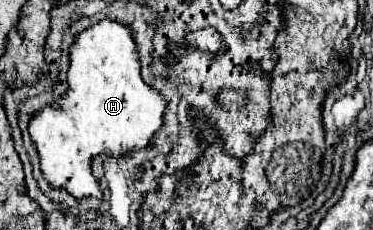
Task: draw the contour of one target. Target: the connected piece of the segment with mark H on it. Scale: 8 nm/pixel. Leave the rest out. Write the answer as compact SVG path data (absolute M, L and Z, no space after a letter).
M104 18L96 24L92 24L90 28L86 28L84 32L76 34L74 42L70 44L70 68L68 68L68 90L66 94L62 94L54 104L46 104L38 114L30 114L30 122L28 122L28 132L30 132L30 138L32 138L32 144L40 156L40 170L46 178L46 182L50 184L52 190L66 190L70 196L74 196L78 202L82 202L84 198L96 198L96 200L102 200L102 188L100 188L100 182L98 178L92 174L92 162L96 156L112 156L112 158L122 158L130 152L136 152L136 150L144 150L144 148L150 148L154 136L164 128L164 114L166 114L166 108L168 108L168 100L162 92L154 90L152 86L148 86L144 80L142 80L142 74L140 74L140 54L138 54L138 46L136 46L136 40L132 36L132 26L126 26L118 20L110 20L110 18Z

